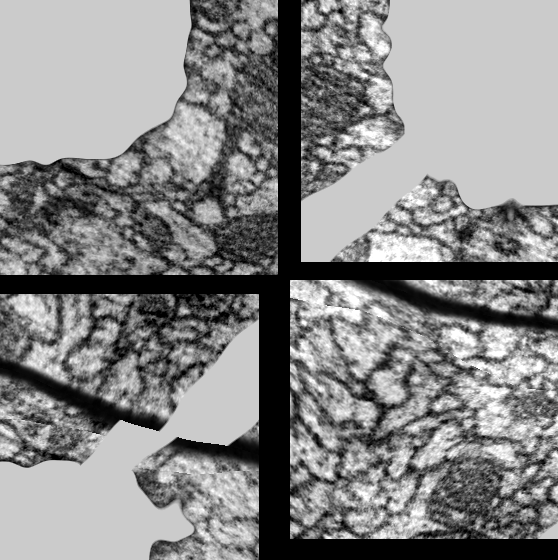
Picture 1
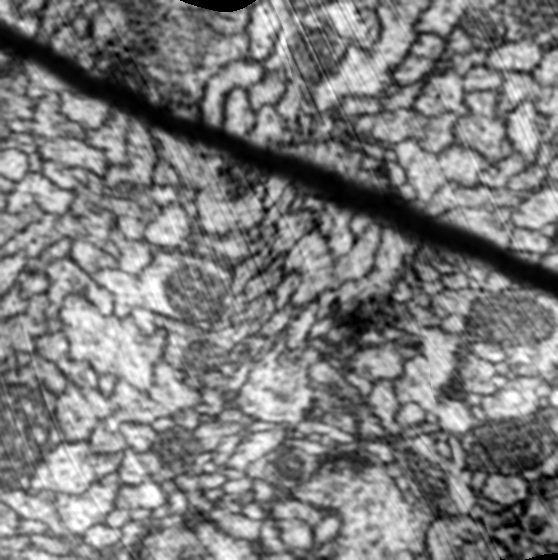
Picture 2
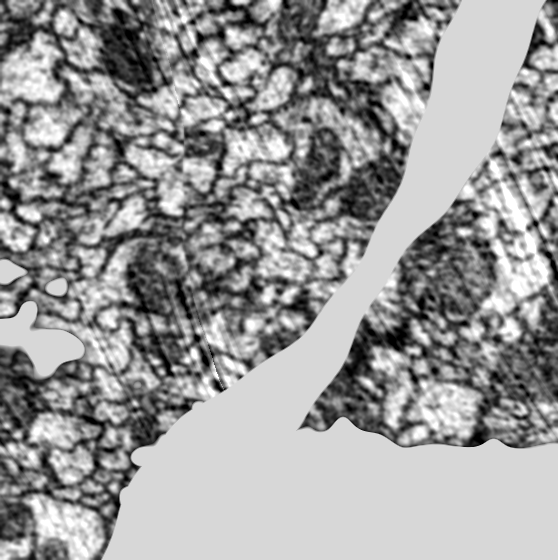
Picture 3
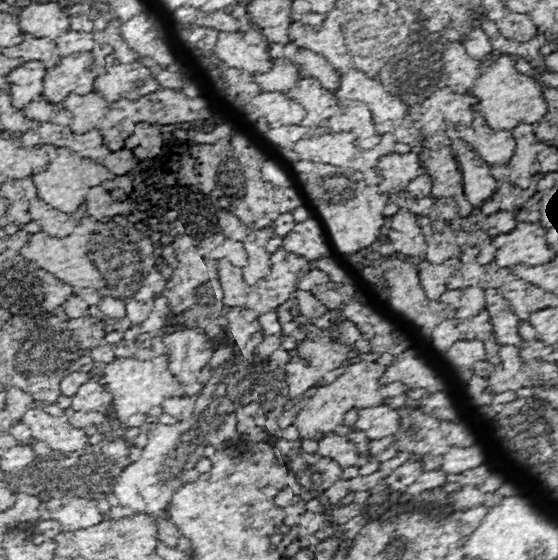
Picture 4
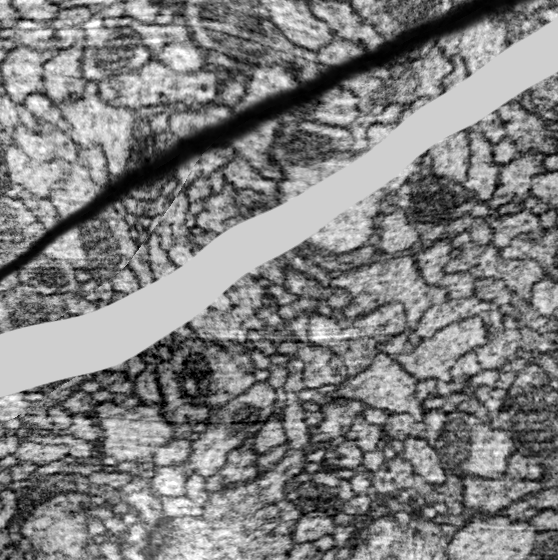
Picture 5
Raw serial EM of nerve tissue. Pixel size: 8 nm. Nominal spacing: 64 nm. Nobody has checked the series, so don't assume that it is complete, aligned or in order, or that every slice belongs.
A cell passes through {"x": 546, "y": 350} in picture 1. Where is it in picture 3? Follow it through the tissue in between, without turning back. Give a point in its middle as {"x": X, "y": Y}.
{"x": 237, "y": 96}

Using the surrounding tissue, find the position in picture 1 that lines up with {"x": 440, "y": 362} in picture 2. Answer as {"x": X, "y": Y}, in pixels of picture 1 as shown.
{"x": 206, "y": 152}

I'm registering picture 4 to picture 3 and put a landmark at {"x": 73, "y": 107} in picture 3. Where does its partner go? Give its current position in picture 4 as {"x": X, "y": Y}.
{"x": 468, "y": 127}

